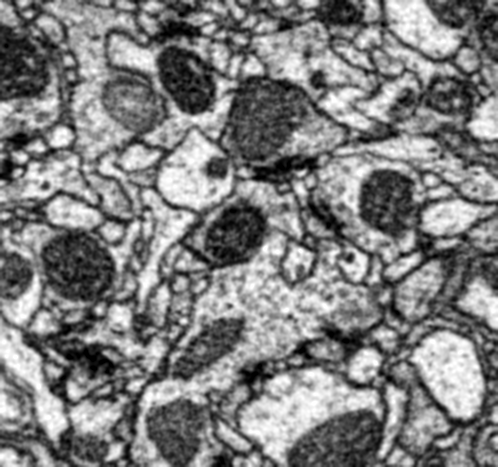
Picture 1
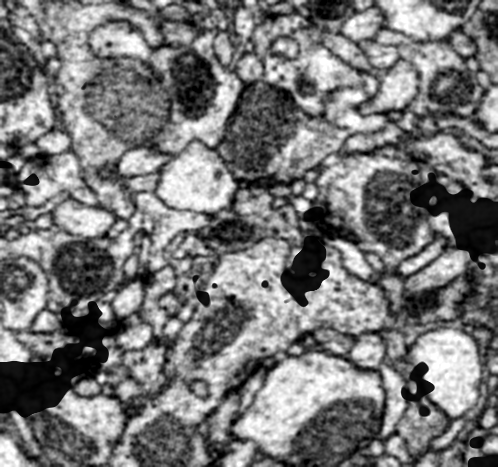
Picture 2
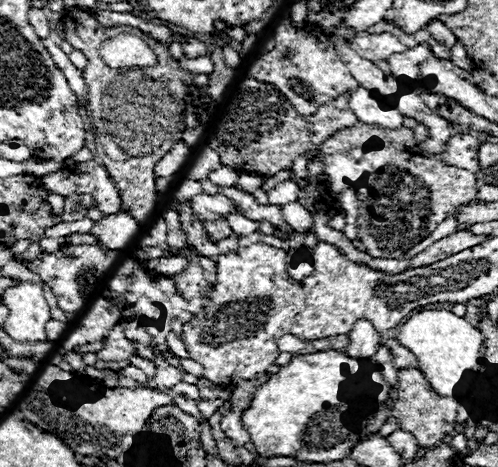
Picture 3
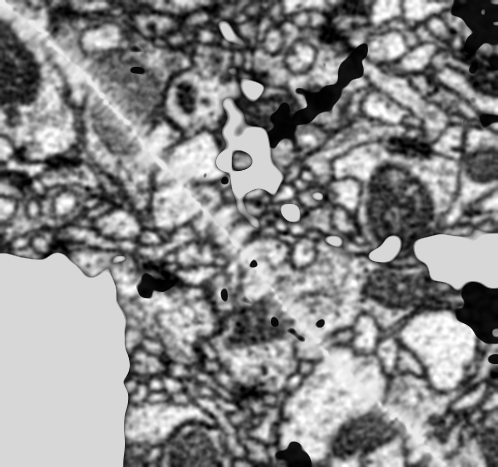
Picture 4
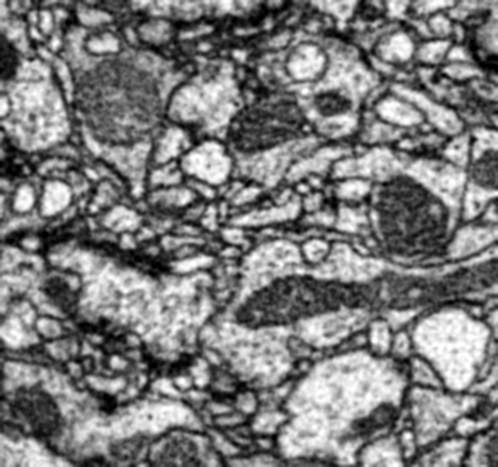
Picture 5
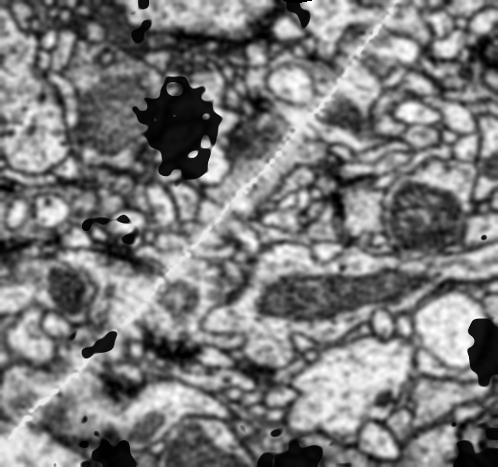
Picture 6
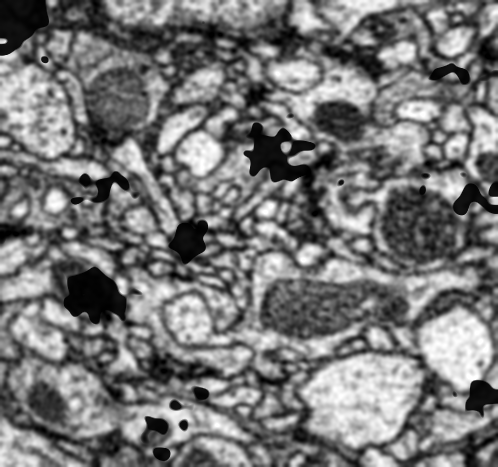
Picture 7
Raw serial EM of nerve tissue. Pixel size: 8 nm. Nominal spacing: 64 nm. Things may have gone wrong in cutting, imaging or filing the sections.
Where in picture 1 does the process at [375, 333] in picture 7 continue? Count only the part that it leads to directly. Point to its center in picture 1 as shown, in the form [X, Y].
[364, 365]

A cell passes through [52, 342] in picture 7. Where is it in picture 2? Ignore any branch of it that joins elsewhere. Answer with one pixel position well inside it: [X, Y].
[22, 282]

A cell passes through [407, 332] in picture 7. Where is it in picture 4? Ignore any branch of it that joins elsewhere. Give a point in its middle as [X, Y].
[387, 350]

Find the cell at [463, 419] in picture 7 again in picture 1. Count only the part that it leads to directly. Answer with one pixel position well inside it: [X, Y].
[426, 423]

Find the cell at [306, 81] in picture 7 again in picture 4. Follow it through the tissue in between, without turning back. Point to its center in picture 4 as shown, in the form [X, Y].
[301, 56]

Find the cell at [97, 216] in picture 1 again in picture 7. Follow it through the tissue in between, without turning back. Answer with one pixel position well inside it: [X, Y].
[141, 220]

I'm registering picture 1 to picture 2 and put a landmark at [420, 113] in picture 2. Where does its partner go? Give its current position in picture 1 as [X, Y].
[421, 120]

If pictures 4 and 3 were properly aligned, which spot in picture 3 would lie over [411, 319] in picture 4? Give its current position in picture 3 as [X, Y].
[408, 317]

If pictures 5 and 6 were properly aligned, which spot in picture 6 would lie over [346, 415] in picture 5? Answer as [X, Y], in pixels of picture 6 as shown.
[347, 396]

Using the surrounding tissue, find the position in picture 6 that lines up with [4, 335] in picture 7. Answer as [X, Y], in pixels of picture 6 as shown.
[0, 346]

